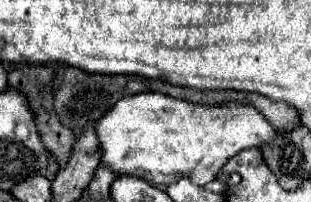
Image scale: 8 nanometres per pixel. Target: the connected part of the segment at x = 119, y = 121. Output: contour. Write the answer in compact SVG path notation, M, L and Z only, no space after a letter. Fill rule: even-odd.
M142 92L126 96L96 122L102 144L100 162L114 174L128 174L148 180L154 186L170 186L180 178L190 178L196 186L212 182L220 168L238 152L272 142L278 134L274 126L250 104L226 104L222 108L192 104L164 94Z

